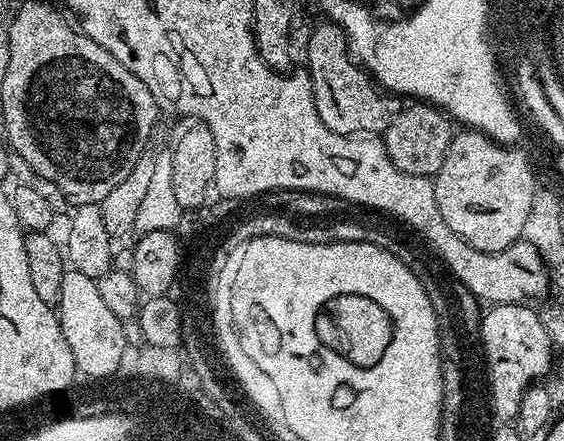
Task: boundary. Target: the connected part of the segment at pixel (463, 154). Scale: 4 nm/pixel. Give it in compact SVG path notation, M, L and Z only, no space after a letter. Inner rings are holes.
M469 128L464 131L454 133L451 148L447 148L447 156L443 160L443 168L432 179L433 191L435 192L435 204L439 204L439 216L471 248L482 250L488 254L494 254L500 250L506 250L522 237L524 224L527 222L528 213L531 212L532 196L535 189L533 182L533 170L529 167L529 162L508 145L495 142L481 133L481 140L486 142L475 142L479 140L479 132Z

